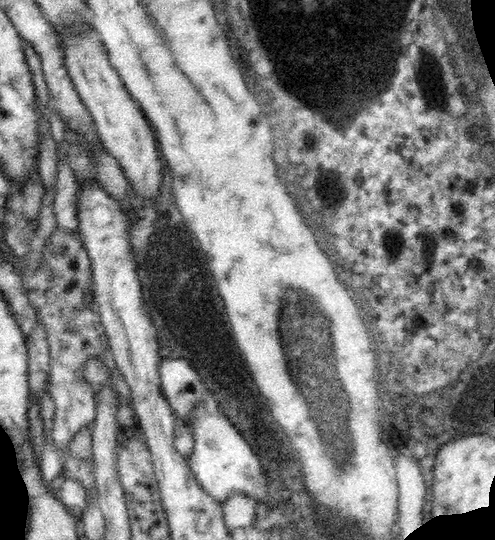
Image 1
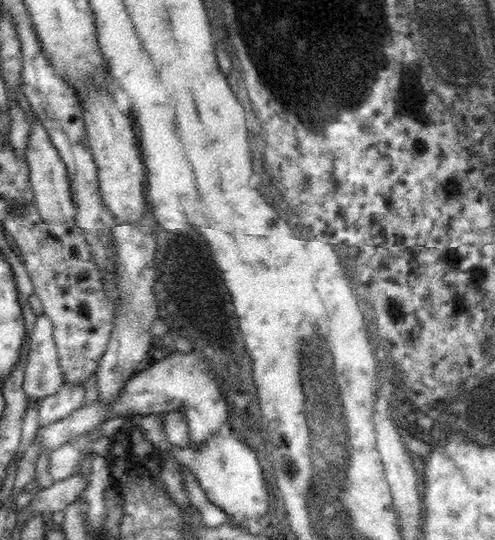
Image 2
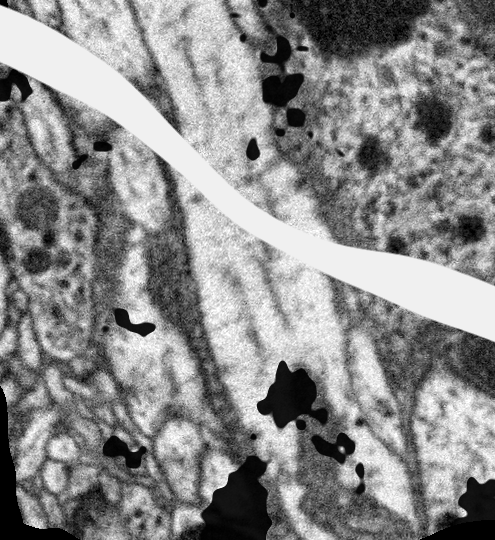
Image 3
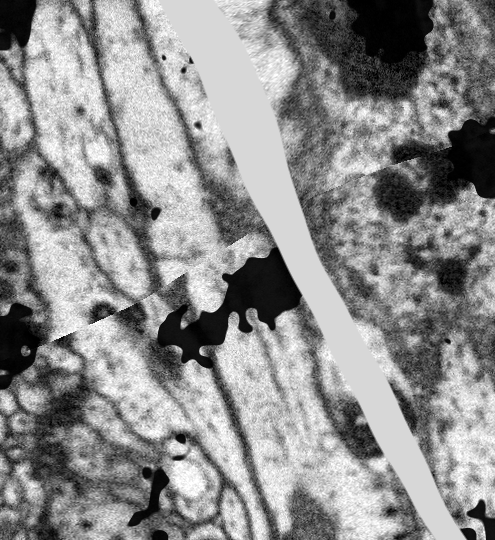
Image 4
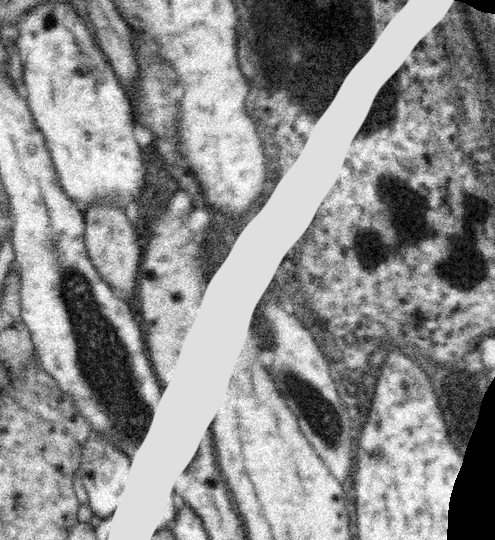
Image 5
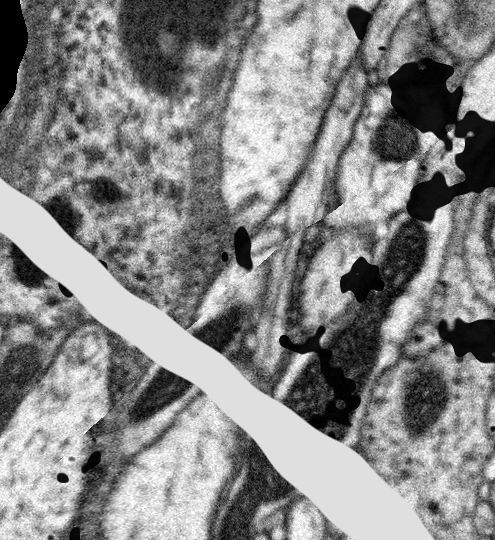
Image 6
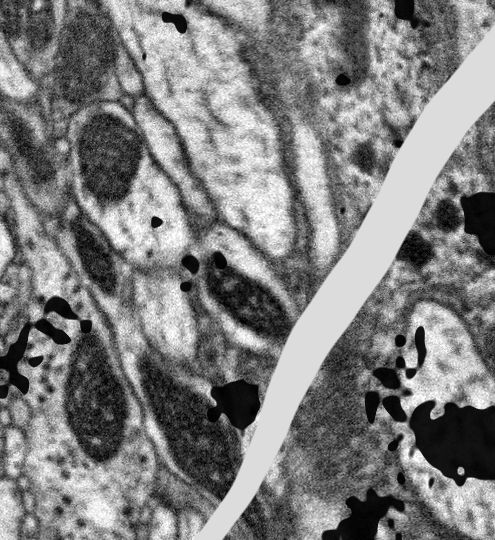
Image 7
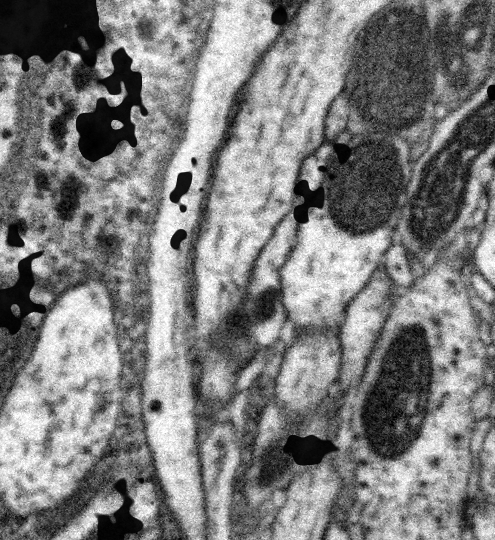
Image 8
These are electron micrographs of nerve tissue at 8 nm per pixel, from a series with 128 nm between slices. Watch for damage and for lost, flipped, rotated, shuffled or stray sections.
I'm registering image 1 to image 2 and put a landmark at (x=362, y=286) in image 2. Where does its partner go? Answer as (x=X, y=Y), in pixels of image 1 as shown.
(x=353, y=283)

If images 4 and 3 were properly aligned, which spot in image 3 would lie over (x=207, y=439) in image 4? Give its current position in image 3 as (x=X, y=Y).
(x=196, y=435)

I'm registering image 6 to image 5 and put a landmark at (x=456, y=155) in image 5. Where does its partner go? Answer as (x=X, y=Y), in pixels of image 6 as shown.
(x=59, y=99)

